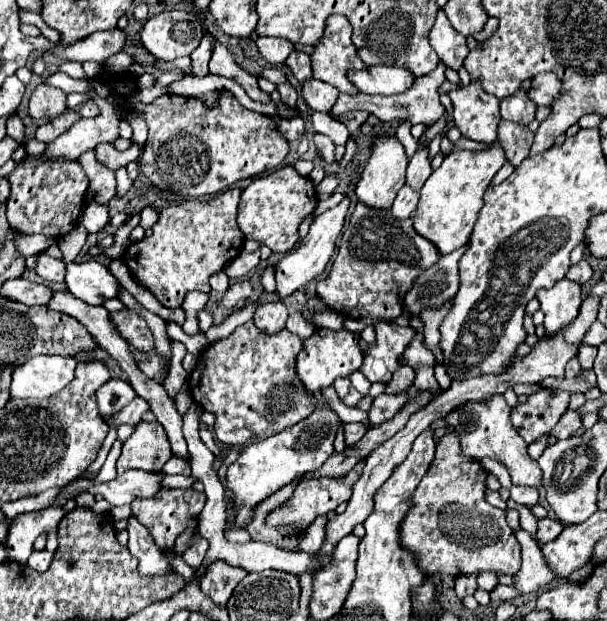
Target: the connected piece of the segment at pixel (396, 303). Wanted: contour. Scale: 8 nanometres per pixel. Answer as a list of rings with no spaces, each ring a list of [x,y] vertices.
[[[356,203],[332,269],[328,277],[318,281],[316,293],[342,317],[394,321],[402,315],[404,297],[414,287],[416,279],[440,257],[440,251],[414,231],[410,219],[398,221],[390,211],[378,211]]]

